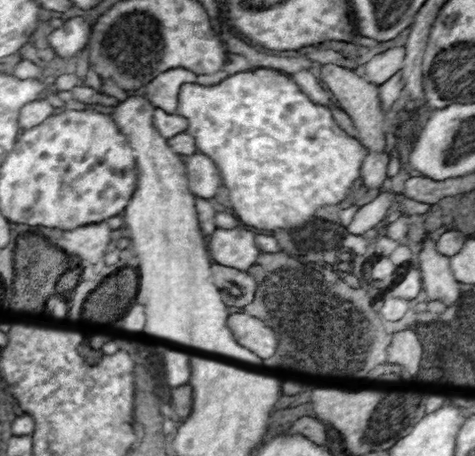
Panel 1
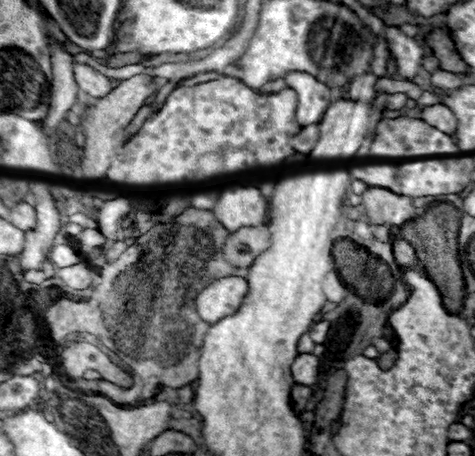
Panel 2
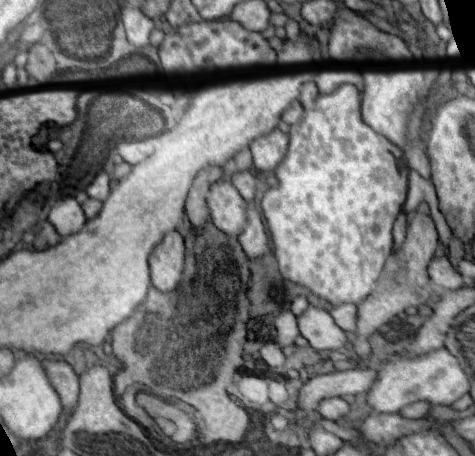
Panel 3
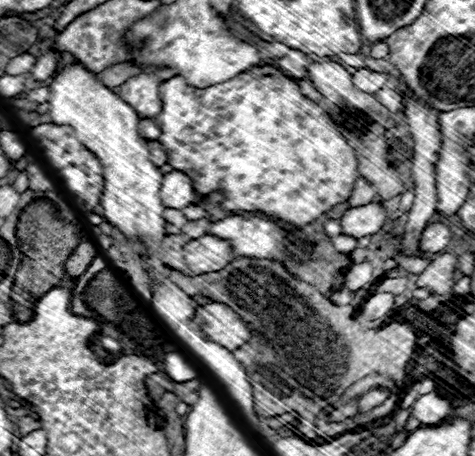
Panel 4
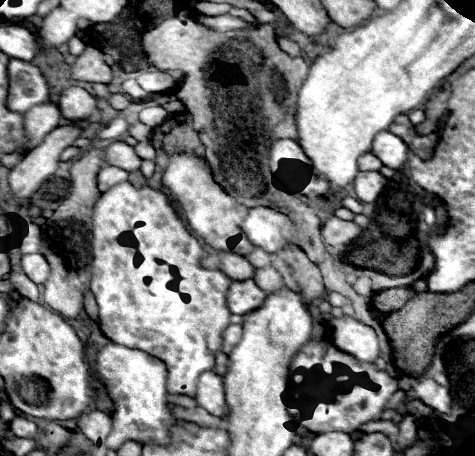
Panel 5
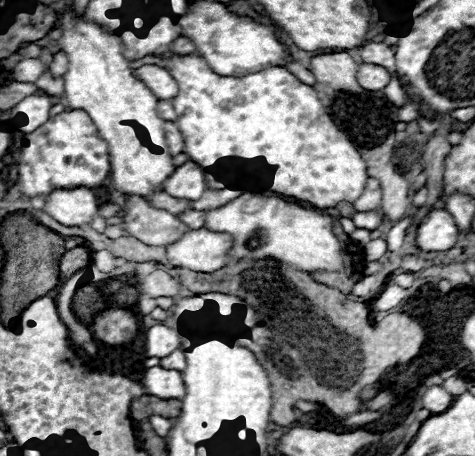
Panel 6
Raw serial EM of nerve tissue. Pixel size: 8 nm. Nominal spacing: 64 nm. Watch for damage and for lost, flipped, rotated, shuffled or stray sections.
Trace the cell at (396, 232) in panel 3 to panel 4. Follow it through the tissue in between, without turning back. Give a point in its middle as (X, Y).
(307, 87)

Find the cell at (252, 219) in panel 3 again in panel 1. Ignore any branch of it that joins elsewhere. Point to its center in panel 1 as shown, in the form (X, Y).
(266, 245)

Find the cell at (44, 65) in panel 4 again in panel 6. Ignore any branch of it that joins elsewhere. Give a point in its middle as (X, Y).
(59, 67)

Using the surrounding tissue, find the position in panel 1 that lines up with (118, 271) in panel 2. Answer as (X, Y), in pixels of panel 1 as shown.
(353, 307)

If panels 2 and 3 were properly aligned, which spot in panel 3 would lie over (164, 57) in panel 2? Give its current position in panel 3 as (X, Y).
(436, 193)

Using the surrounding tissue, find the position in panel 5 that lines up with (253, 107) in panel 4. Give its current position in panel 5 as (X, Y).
(140, 316)

